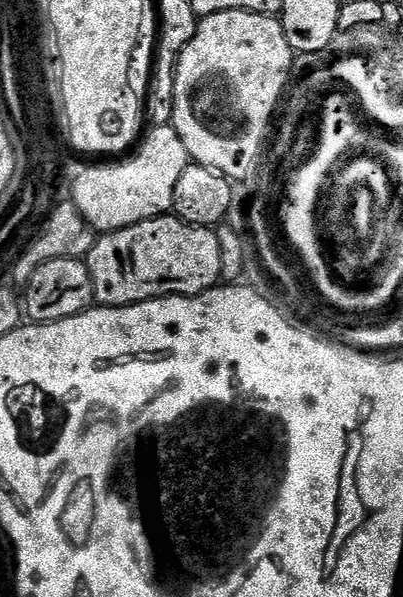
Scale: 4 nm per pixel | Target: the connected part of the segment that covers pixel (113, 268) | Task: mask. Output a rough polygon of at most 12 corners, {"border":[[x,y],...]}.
{"border":[[175,215],[97,236],[86,264],[104,307],[205,293],[215,232]]}

